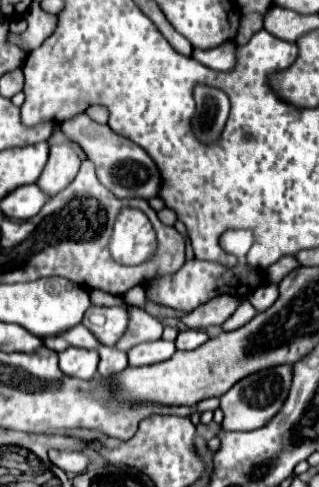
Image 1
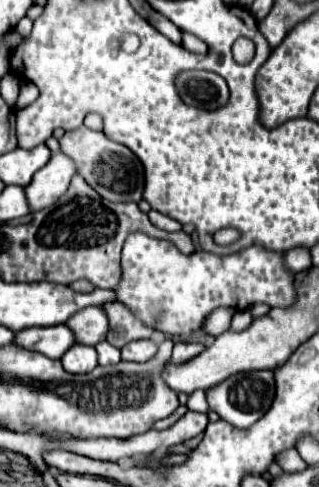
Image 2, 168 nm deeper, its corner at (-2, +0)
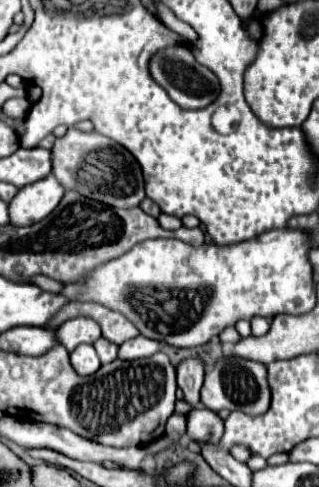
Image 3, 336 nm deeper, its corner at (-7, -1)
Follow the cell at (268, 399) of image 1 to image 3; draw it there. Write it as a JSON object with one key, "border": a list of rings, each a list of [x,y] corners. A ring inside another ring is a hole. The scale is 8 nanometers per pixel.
{"border":[[[223,356],[219,358],[211,370],[205,372],[205,382],[201,388],[201,404],[209,410],[241,410],[251,416],[259,416],[267,412],[271,402],[271,392],[267,386],[267,368],[259,362],[237,358],[237,356]]]}

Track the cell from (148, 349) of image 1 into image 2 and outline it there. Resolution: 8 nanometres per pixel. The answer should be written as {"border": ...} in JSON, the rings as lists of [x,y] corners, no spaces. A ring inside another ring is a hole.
{"border":[[[150,339],[134,341],[134,343],[128,343],[126,347],[122,347],[122,359],[124,361],[144,363],[144,361],[150,361],[156,353],[158,353],[158,345]]]}

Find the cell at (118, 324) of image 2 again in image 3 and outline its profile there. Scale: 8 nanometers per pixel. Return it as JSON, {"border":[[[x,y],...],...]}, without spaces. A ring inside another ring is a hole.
{"border":[[[69,302],[43,328],[57,330],[65,320],[77,316],[95,320],[101,328],[103,338],[107,338],[113,344],[123,344],[125,340],[131,340],[133,336],[139,334],[139,330],[131,322],[127,322],[125,316],[119,316],[119,312],[111,312],[109,308],[103,308],[101,304],[95,302]]]}

